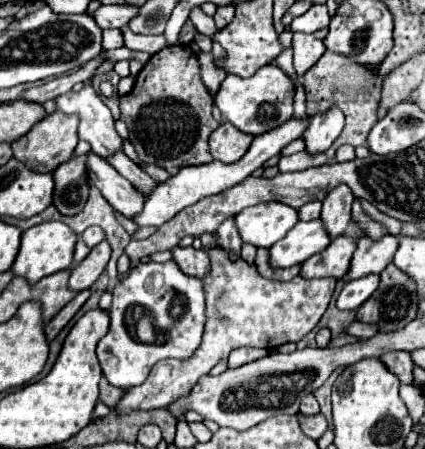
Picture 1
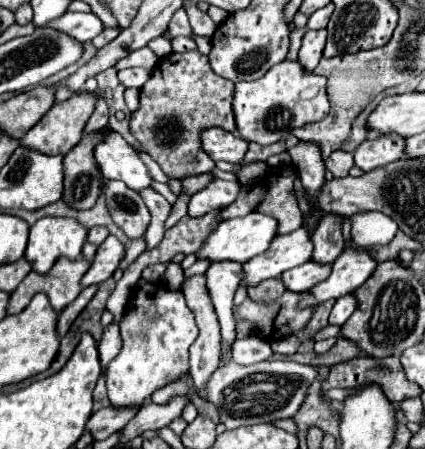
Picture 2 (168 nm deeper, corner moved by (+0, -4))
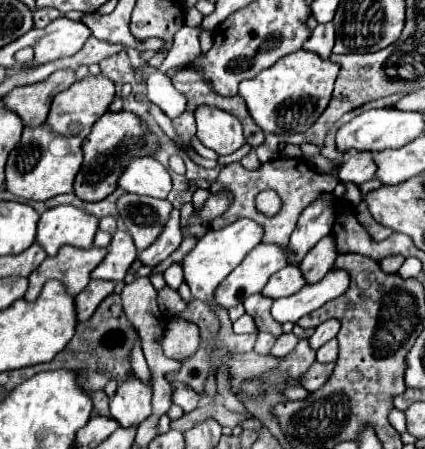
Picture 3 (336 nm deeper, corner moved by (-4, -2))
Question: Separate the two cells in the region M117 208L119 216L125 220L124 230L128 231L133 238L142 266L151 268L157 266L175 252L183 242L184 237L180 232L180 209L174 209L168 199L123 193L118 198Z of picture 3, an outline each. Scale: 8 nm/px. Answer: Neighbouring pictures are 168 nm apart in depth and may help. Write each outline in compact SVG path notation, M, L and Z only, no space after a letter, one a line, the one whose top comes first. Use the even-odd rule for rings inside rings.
M123 193L117 202L118 214L124 218L138 252L148 249L157 241L169 221L174 207L168 199Z
M173 209L169 221L165 223L164 230L148 249L138 252L138 259L142 266L151 268L160 264L175 252L183 242L183 235L180 232L180 209Z

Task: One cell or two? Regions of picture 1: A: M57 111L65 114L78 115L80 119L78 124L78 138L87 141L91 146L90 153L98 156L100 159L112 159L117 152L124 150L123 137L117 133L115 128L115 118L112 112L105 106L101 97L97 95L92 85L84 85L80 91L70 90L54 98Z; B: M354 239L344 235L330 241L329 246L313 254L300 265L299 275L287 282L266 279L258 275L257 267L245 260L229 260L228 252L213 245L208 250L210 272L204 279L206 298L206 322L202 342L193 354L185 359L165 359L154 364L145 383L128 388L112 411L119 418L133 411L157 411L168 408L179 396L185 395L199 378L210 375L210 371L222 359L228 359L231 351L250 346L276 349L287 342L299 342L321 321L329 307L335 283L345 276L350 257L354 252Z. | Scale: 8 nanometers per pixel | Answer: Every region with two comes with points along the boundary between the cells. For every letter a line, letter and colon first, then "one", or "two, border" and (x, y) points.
A: one
B: two, border (297, 275), (303, 278), (329, 276), (337, 280)

